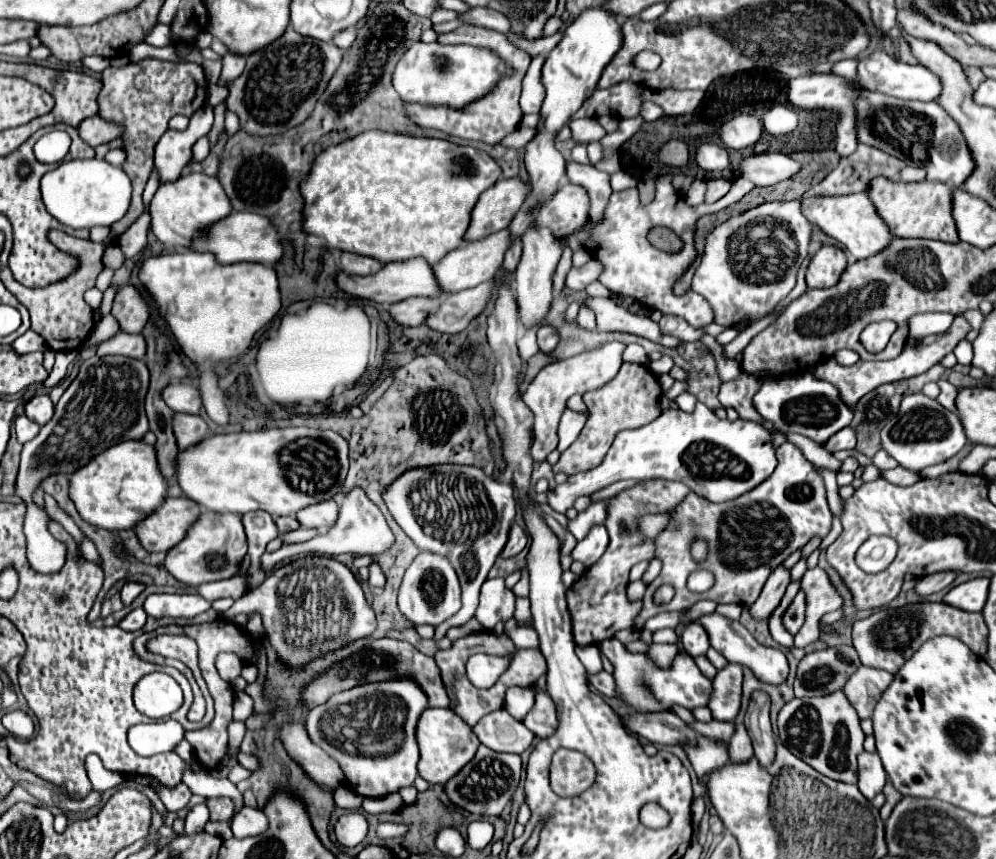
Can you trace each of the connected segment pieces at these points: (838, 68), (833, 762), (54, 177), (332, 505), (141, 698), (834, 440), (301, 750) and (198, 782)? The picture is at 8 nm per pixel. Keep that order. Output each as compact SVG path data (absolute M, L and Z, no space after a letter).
M844 59L844 61L838 61L834 67L832 67L832 73L840 75L840 77L846 77L848 80L854 80L857 77L858 61L856 59Z
M842 691L824 697L792 699L786 703L778 713L778 739L792 755L808 763L818 773L842 783L858 781L856 757L864 751L864 733L854 707Z
M100 159L66 161L42 177L42 199L48 213L62 225L70 225L74 229L114 225L126 215L130 207L130 193L132 185L122 167L114 167Z
M334 499L330 501L322 501L310 507L304 507L296 513L296 519L300 521L302 527L306 529L318 529L318 531L326 531L330 529L336 519L338 519L338 505Z
M150 673L134 687L134 705L150 719L164 719L182 705L182 689L170 675Z
M844 427L842 431L838 431L836 435L832 435L824 447L834 453L834 451L840 451L840 449L854 449L856 447L856 431L852 427Z
M296 723L284 725L282 741L290 757L294 757L302 765L302 769L310 777L314 777L320 785L328 785L332 789L344 785L338 763L330 759L326 751L322 751L316 743L312 743L312 739L306 735L306 729L302 725L296 725Z
M184 771L182 781L192 789L192 793L205 799L210 797L234 797L236 799L236 811L242 807L242 793L232 785L228 779L216 779L210 773L194 773Z

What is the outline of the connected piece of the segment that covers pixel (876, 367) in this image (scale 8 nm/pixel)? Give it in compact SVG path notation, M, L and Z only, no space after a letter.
M956 317L954 323L952 323L952 329L942 333L942 335L930 335L930 337L924 337L920 339L916 345L912 343L906 343L904 351L896 357L896 359L890 359L890 361L858 361L856 365L852 367L842 367L836 363L836 359L828 359L824 363L818 365L818 377L824 379L828 377L828 381L832 385L838 387L840 391L840 399L850 407L854 409L858 399L864 397L866 393L874 391L876 387L884 385L884 383L890 383L890 381L900 381L900 379L910 379L910 377L916 377L920 373L926 373L930 367L934 367L936 363L940 363L944 359L944 355L952 353L954 347L958 345L958 341L962 341L970 331L970 323L964 319L964 317Z

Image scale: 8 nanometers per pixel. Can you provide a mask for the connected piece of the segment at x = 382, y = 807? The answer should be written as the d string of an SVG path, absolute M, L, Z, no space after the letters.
M398 793L394 795L386 795L382 799L364 799L362 809L366 813L394 813L398 811L398 807L402 807L402 797Z

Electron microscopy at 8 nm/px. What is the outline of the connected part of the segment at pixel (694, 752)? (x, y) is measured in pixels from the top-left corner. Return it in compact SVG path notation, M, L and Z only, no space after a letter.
M706 737L698 739L696 747L684 747L684 751L688 753L692 767L696 771L698 777L703 777L706 771L710 769L720 769L722 765L728 763L728 753L726 753L726 745L724 743L714 743Z

